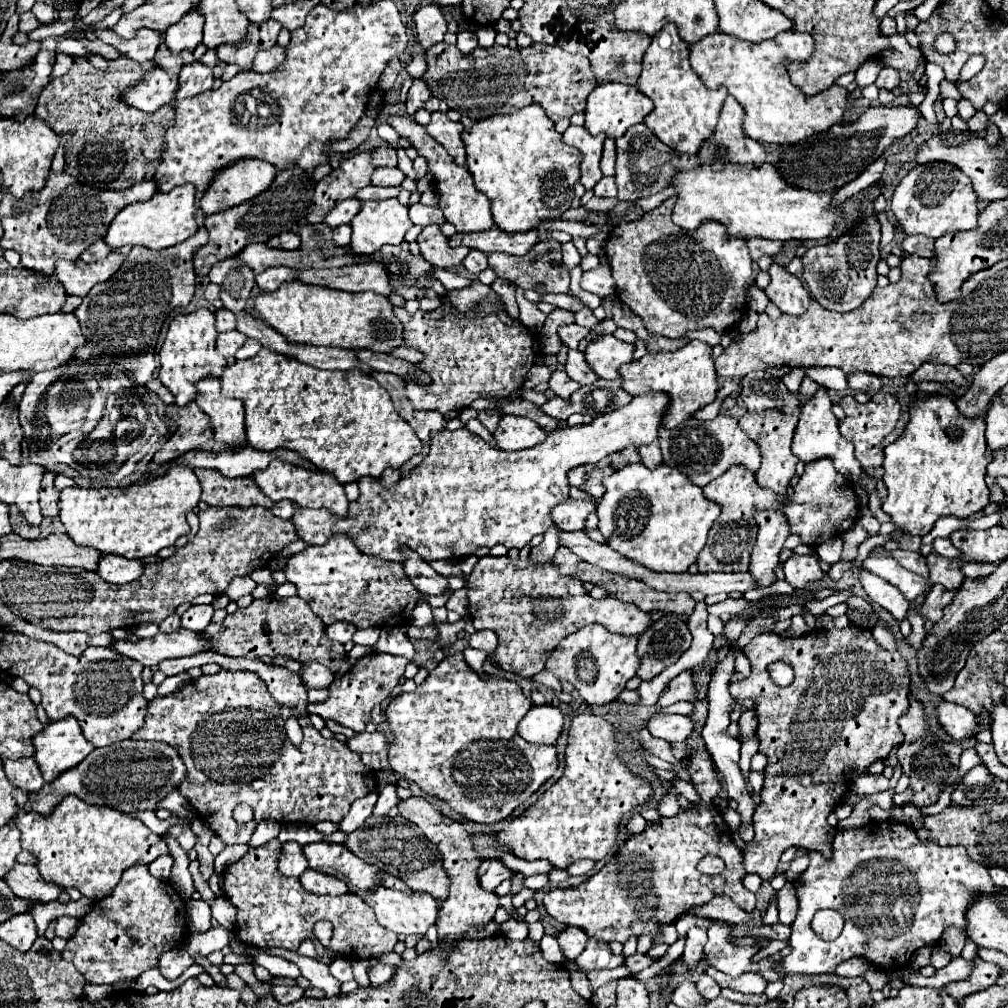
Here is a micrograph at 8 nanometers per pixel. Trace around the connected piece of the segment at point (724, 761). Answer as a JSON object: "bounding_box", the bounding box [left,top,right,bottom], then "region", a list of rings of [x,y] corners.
{"bounding_box":[702,651,756,825],"region":[[[728,651],[726,659],[716,665],[716,669],[712,673],[712,681],[708,685],[708,705],[710,705],[710,711],[708,711],[706,725],[702,729],[702,739],[706,743],[706,749],[710,751],[716,767],[720,769],[722,777],[724,777],[724,783],[726,783],[726,789],[728,789],[728,797],[738,801],[738,809],[736,811],[742,815],[744,825],[750,825],[752,823],[752,813],[754,813],[756,805],[750,799],[750,791],[748,791],[746,779],[742,777],[742,771],[738,767],[738,761],[740,761],[740,741],[734,739],[734,737],[728,737],[724,733],[726,727],[730,725],[730,709],[732,709],[732,703],[734,703],[730,693],[728,693],[728,683],[730,683],[730,675],[732,673],[734,673],[734,657],[732,657],[732,651]]]}

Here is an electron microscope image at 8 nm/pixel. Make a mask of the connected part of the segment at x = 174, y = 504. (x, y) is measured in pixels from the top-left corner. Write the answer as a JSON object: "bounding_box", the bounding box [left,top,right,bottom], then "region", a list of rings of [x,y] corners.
{"bounding_box":[58,463,200,559],"region":[[[168,463],[164,475],[154,475],[148,481],[140,481],[124,489],[62,489],[58,503],[60,521],[78,545],[96,547],[102,555],[114,553],[128,559],[142,559],[174,545],[178,537],[190,531],[186,513],[198,505],[200,491],[200,481],[190,467]]]}

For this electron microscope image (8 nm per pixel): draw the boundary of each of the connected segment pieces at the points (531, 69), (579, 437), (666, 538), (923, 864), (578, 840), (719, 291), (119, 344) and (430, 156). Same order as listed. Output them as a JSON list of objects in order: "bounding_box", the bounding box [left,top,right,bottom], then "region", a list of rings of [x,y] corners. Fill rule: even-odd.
[{"bounding_box":[422,43,596,121],"region":[[[438,43],[426,51],[428,69],[422,75],[432,95],[446,101],[450,109],[468,115],[472,121],[492,115],[514,113],[530,103],[540,103],[552,121],[570,117],[586,109],[588,95],[596,89],[590,61],[584,55],[572,55],[556,45],[532,43],[530,47],[478,47],[472,53],[460,53],[456,45]]]},{"bounding_box":[292,393,670,561],"region":[[[646,393],[636,395],[628,405],[598,415],[592,423],[580,425],[580,427],[558,427],[548,437],[532,447],[522,451],[504,451],[496,447],[488,447],[488,443],[482,441],[482,437],[470,433],[466,427],[458,431],[438,431],[432,435],[430,453],[426,459],[412,469],[406,477],[402,477],[394,487],[384,487],[374,477],[362,477],[358,481],[360,497],[350,503],[348,517],[338,517],[330,513],[328,509],[308,509],[300,507],[292,521],[302,541],[310,545],[324,545],[328,539],[336,533],[350,535],[358,549],[362,553],[380,557],[384,561],[402,561],[402,555],[398,551],[400,545],[408,545],[414,549],[424,561],[434,559],[462,559],[470,555],[476,547],[494,547],[496,543],[502,543],[504,547],[518,547],[530,543],[530,539],[538,533],[544,533],[552,525],[550,511],[568,499],[568,477],[566,473],[572,467],[586,465],[586,463],[598,463],[606,455],[620,451],[628,445],[648,445],[658,439],[658,429],[662,425],[662,419],[666,415],[666,409],[670,407],[670,397],[666,393]]]},{"bounding_box":[598,461,720,573],"region":[[[642,461],[626,465],[624,469],[604,477],[606,493],[598,499],[598,529],[606,537],[608,545],[618,551],[620,555],[652,569],[652,571],[666,571],[666,573],[682,573],[686,571],[706,545],[708,529],[720,515],[718,503],[704,497],[702,489],[694,485],[684,473],[676,467],[660,463],[656,469],[648,469]]]},{"bounding_box":[778,821,994,973],"region":[[[870,821],[860,829],[838,831],[832,841],[832,859],[826,859],[818,851],[810,851],[808,869],[794,881],[798,897],[798,915],[794,919],[789,938],[792,953],[784,957],[778,967],[784,973],[832,973],[840,963],[852,957],[866,957],[872,965],[884,971],[904,969],[914,951],[922,945],[938,943],[944,925],[966,927],[964,913],[972,897],[978,893],[994,891],[994,883],[988,869],[970,861],[962,845],[942,847],[932,839],[918,839],[916,831],[898,821]],[[818,909],[834,909],[844,917],[842,935],[834,941],[822,941],[810,927],[810,921]]]},{"bounding_box":[496,713,654,869],"region":[[[586,713],[574,715],[568,731],[568,745],[564,751],[564,761],[566,761],[564,775],[548,791],[544,791],[532,807],[514,817],[508,827],[496,833],[500,845],[504,845],[510,853],[526,861],[548,859],[558,869],[566,869],[566,865],[572,865],[578,859],[592,859],[592,861],[604,859],[610,853],[610,849],[616,845],[622,817],[648,803],[654,793],[652,785],[640,775],[634,775],[620,759],[618,755],[620,743],[616,741],[614,731],[616,731],[614,725],[598,715],[586,715]]]},{"bounding_box":[606,197,754,339],"region":[[[670,197],[654,211],[644,213],[636,221],[618,223],[608,233],[606,255],[612,267],[612,277],[616,281],[618,299],[642,317],[650,333],[678,339],[690,329],[712,327],[722,335],[742,319],[746,309],[744,287],[754,281],[748,245],[744,239],[730,237],[726,227],[718,221],[704,221],[694,231],[678,229],[678,225],[674,225],[670,219],[674,201],[676,199]]]},{"bounding_box":[74,209,208,385],"region":[[[198,209],[196,213],[198,221],[198,233],[190,239],[186,239],[180,245],[152,251],[148,247],[132,247],[130,255],[122,263],[122,267],[104,283],[98,283],[96,287],[90,289],[90,293],[82,299],[82,305],[74,311],[74,315],[80,321],[80,327],[86,327],[86,345],[76,353],[78,359],[90,359],[90,357],[106,357],[106,355],[116,355],[126,357],[126,369],[138,379],[140,385],[144,385],[152,373],[154,373],[154,349],[156,349],[156,339],[158,333],[166,321],[166,317],[176,309],[176,307],[186,307],[194,295],[194,267],[192,267],[192,255],[198,247],[202,247],[208,239],[208,233],[204,229],[204,213]]]},{"bounding_box":[386,115,494,231],"region":[[[390,115],[386,119],[396,131],[400,137],[408,139],[412,143],[412,147],[416,147],[418,155],[422,155],[426,161],[428,161],[428,171],[434,175],[434,185],[436,189],[440,191],[440,209],[446,217],[448,223],[452,223],[458,231],[486,231],[490,227],[494,227],[494,219],[492,219],[492,213],[490,213],[490,201],[484,193],[480,193],[476,187],[474,187],[474,181],[472,181],[472,175],[466,167],[460,167],[454,163],[452,157],[448,157],[446,149],[442,149],[430,135],[426,135],[424,127],[418,125],[416,121],[404,117],[404,115]]]}]

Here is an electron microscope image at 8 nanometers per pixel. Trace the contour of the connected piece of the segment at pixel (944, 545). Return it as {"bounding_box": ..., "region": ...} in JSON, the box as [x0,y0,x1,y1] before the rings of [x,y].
{"bounding_box":[932,539,958,557],"region":[[[936,539],[932,543],[934,551],[940,555],[948,555],[948,557],[958,557],[958,549],[954,549],[954,545],[950,543],[950,539]]]}

